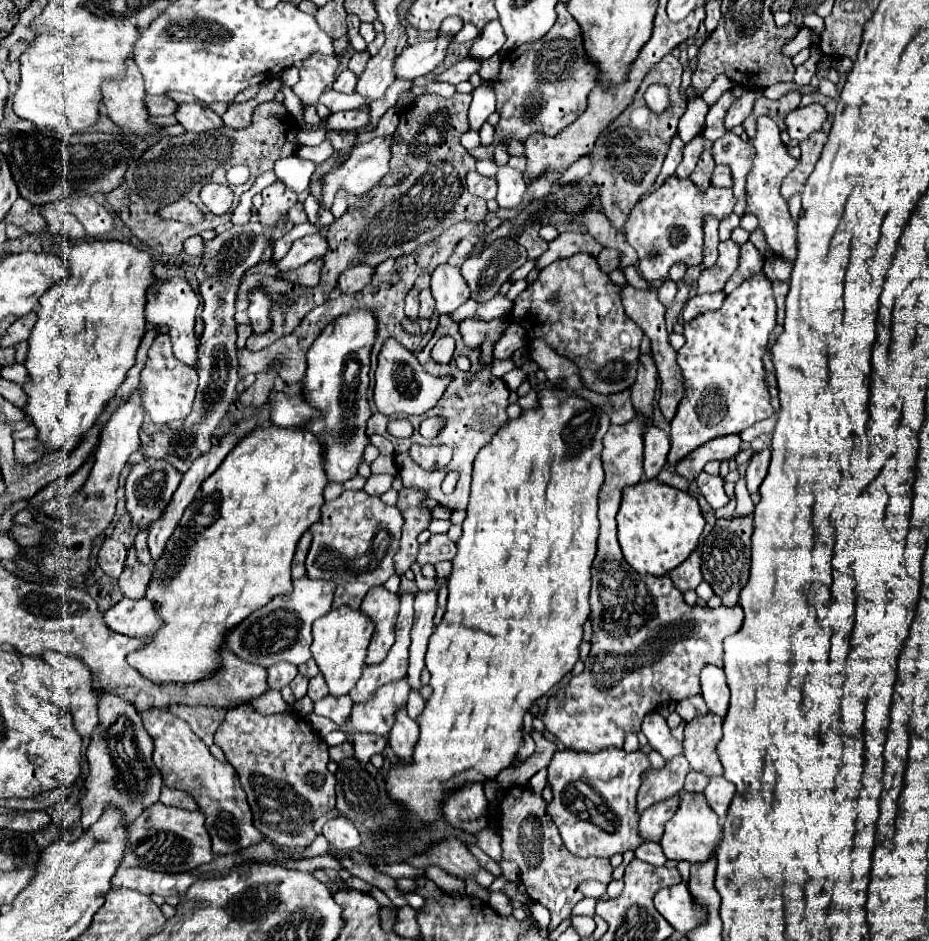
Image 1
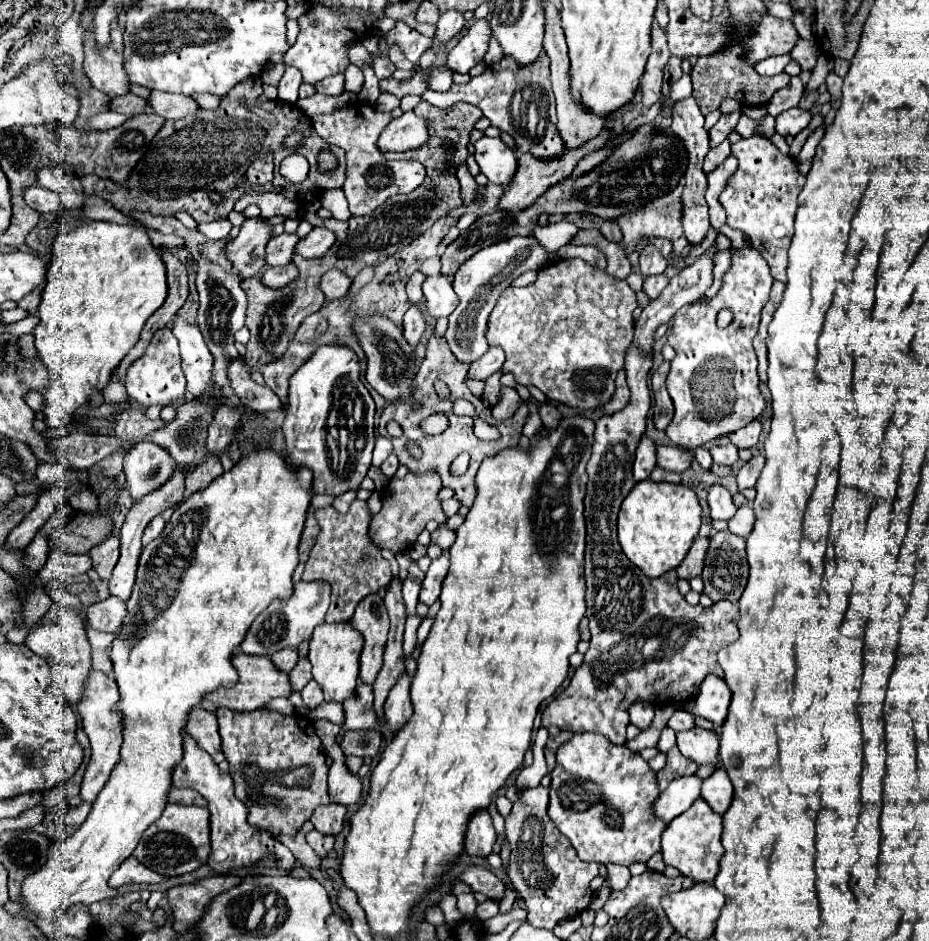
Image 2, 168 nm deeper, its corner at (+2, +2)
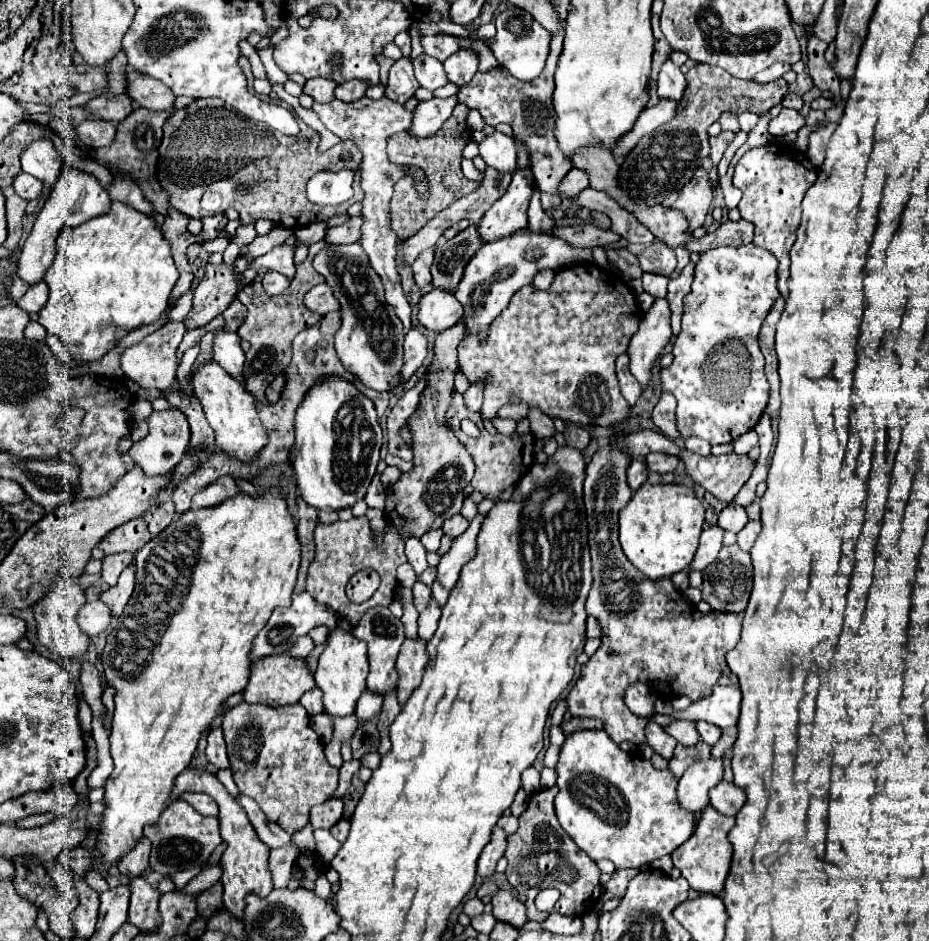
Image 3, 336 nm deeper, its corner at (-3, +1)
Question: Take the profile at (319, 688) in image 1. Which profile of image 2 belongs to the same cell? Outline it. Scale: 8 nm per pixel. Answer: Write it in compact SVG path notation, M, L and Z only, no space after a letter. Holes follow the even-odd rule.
M311 679L311 681L301 689L301 697L303 697L305 705L311 707L311 709L323 703L323 691L321 691L321 687L319 687L313 679Z

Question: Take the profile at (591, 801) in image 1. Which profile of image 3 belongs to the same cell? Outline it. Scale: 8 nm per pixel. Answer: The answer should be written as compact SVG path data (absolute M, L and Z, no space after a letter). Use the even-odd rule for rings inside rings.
M580 730L566 736L556 764L558 796L554 800L556 816L566 834L582 848L594 862L608 858L616 868L642 868L666 854L672 854L692 834L696 814L686 814L676 802L678 780L670 770L656 770L650 760L632 752L624 752L618 744L606 738L604 730Z

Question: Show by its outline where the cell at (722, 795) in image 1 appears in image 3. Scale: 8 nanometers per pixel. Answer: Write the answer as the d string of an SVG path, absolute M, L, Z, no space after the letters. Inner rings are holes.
M722 780L718 786L710 788L710 804L724 816L736 816L744 802L744 790L738 788L734 782Z

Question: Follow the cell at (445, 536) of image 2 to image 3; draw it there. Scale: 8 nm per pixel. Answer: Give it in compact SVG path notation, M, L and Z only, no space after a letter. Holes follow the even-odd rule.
M456 514L456 516L448 518L448 520L442 524L444 534L446 534L446 536L450 536L450 538L456 538L456 536L464 534L464 532L466 532L466 528L468 528L468 522L466 522L466 518L464 518L464 516L460 516L460 514Z

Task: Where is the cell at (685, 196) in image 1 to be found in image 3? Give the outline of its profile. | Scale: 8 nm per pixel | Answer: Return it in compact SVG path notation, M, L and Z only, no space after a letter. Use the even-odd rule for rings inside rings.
M662 242L652 244L648 250L644 250L640 256L640 266L644 272L652 272L652 274L662 274L662 276L670 276L676 268L676 256L674 250L668 248Z

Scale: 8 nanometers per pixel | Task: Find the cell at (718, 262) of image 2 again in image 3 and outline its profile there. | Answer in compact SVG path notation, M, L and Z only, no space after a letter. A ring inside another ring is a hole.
M690 262L682 274L678 278L672 278L670 284L668 284L668 296L666 300L670 302L670 310L672 310L672 330L674 330L674 336L681 330L681 320L683 315L683 302L684 298L692 292L692 282L694 282L694 268L696 264Z

